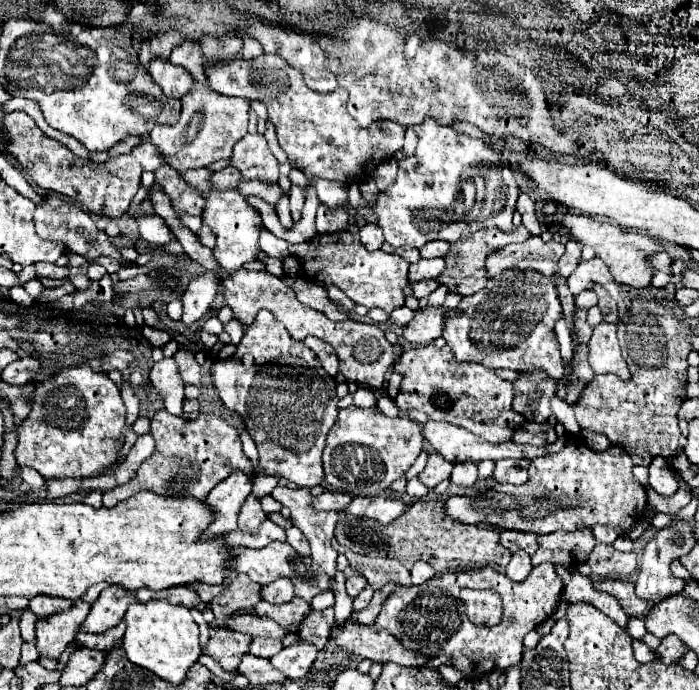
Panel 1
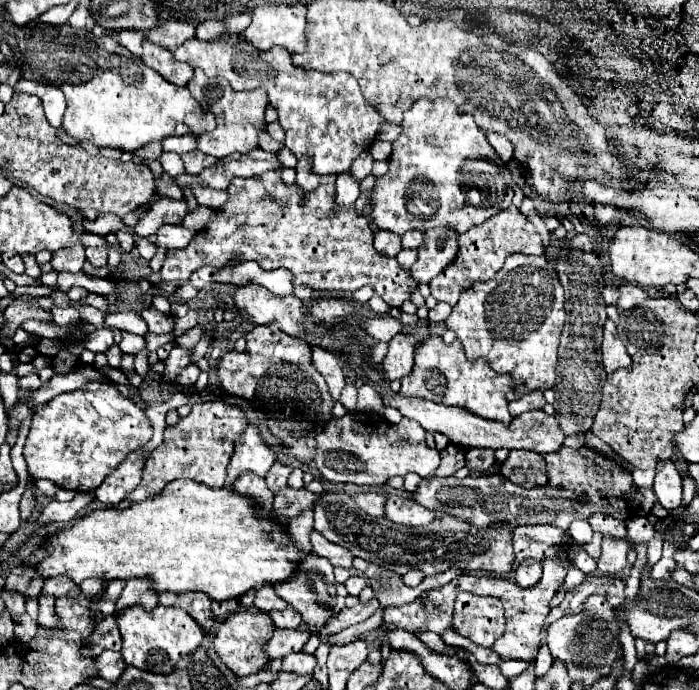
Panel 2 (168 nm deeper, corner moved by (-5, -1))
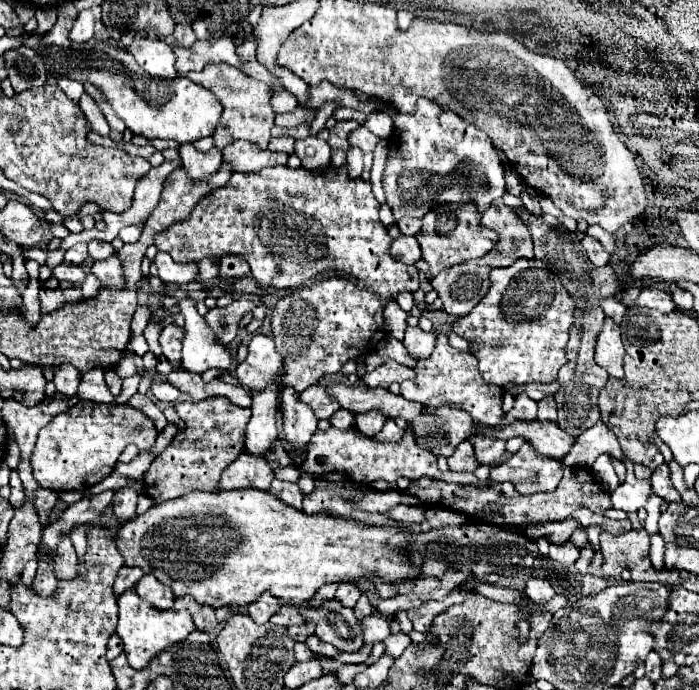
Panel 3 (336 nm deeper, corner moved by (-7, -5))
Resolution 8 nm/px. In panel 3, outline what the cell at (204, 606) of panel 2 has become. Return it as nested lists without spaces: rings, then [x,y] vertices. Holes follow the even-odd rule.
[[[191,596],[177,598],[177,608],[185,608],[187,612],[191,612],[195,626],[199,630],[203,630],[203,632],[211,632],[217,626],[215,608],[213,606],[207,606],[207,604],[199,604]]]

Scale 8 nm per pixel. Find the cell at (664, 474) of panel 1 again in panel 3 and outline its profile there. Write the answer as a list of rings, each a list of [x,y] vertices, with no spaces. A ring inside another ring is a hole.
[[[661,464],[653,476],[651,476],[651,486],[653,486],[653,492],[667,500],[667,502],[681,502],[681,494],[675,490],[673,482],[671,482],[671,474],[669,474],[669,466],[667,464]]]

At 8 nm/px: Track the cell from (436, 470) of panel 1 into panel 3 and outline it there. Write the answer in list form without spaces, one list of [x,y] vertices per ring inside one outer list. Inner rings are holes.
[[[461,442],[453,456],[447,458],[447,464],[449,464],[449,470],[455,470],[455,472],[475,472],[475,468],[479,466],[475,462],[475,454],[471,450],[471,442]]]

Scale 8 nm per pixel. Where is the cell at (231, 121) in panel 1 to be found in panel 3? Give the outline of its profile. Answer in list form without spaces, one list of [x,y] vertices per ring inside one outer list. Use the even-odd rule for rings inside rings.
[[[229,64],[205,66],[201,72],[187,74],[187,78],[193,80],[195,84],[201,84],[209,92],[213,92],[219,98],[219,102],[223,104],[221,122],[219,122],[219,126],[215,130],[215,136],[213,136],[213,148],[223,152],[225,146],[229,146],[231,142],[247,140],[247,142],[259,146],[261,150],[267,150],[275,112],[269,106],[271,96],[269,96],[269,88],[267,88],[265,82],[259,82],[255,78],[245,76],[241,70],[237,70]]]

